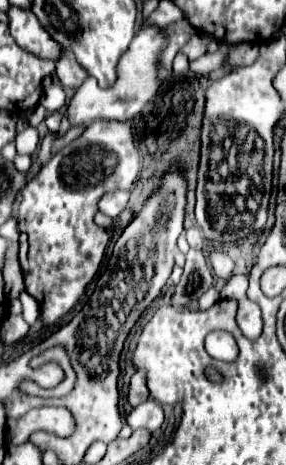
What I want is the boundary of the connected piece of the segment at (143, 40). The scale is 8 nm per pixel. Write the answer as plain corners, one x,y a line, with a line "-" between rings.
157,27
137,29
135,39
131,41
129,49
117,63
117,81
109,89
101,89
93,77
87,77
83,85
75,91
67,105
67,117
71,125
89,125
95,119
115,119
115,121
129,121
141,113
145,103
155,95
159,87
159,67
157,55
165,47
165,37
159,33

